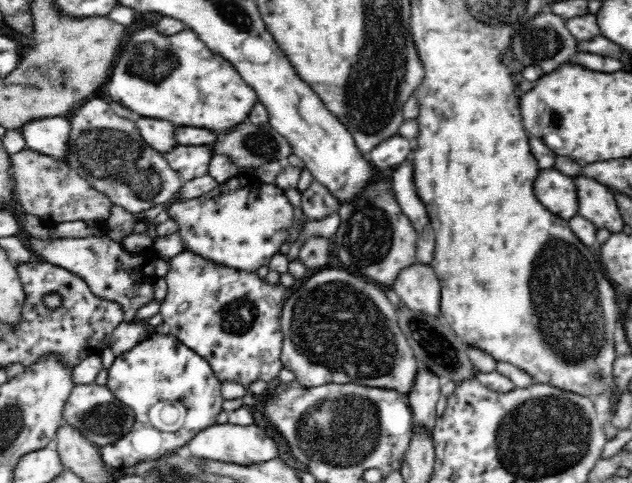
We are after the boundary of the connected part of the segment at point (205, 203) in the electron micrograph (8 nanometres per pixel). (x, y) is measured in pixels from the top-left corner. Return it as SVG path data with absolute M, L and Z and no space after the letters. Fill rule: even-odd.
M237 176L233 180L220 183L214 190L197 198L177 200L171 204L167 212L169 217L177 220L183 248L217 264L245 271L256 271L260 266L268 264L271 257L279 252L281 244L287 240L289 230L294 224L294 206L284 195L283 190L275 184L267 185L249 181L245 176Z

